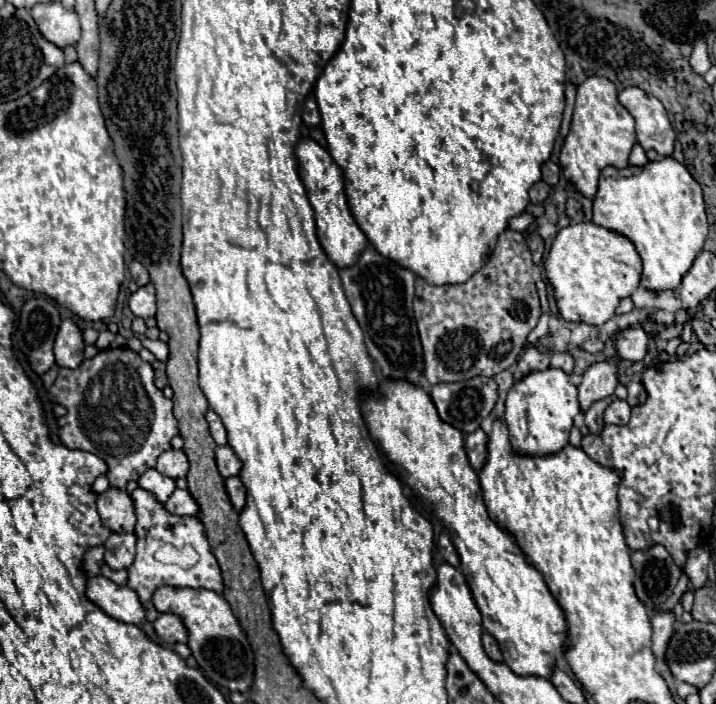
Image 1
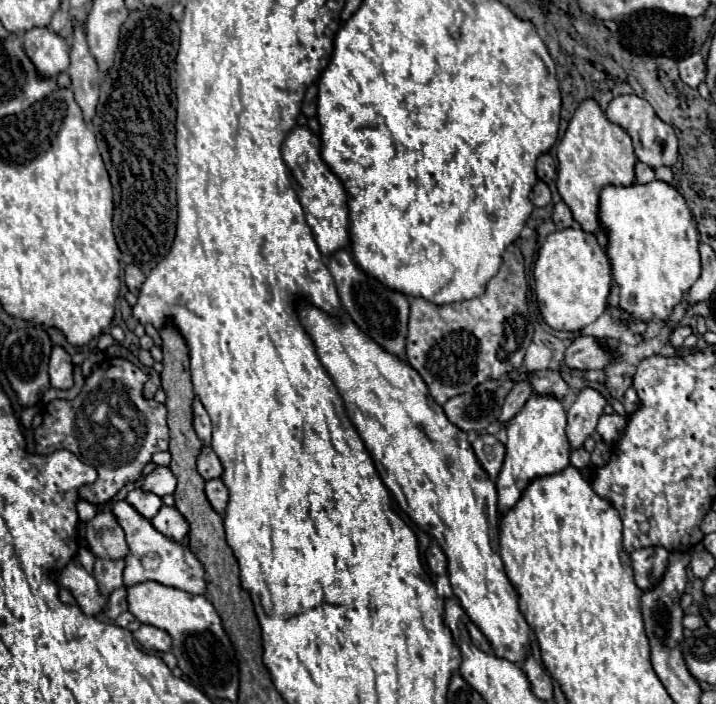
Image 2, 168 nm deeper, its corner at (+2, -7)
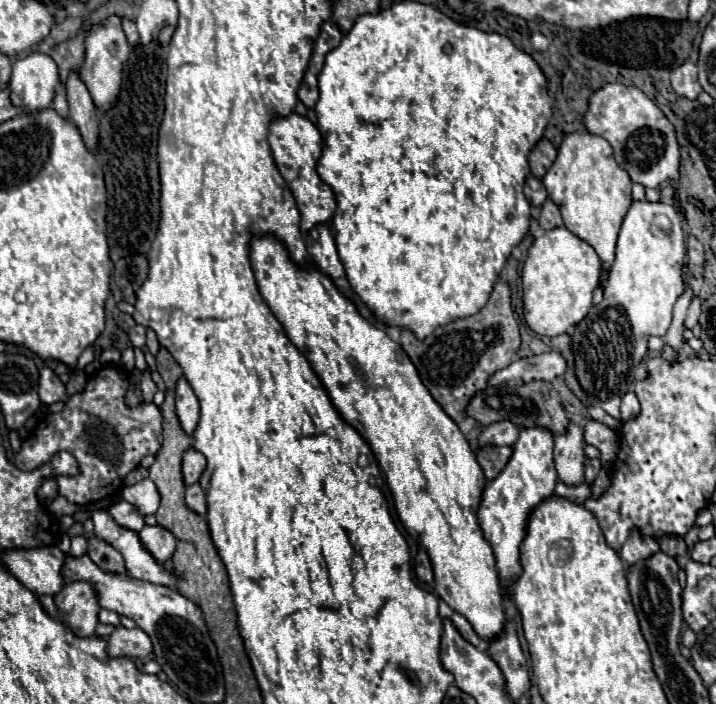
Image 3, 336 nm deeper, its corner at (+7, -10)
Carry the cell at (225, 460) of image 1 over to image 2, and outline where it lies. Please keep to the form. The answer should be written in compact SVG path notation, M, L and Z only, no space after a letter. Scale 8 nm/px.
M203 446L201 452L199 452L199 460L197 460L197 472L203 476L203 480L213 480L213 478L219 478L221 472L223 472L223 466L217 458L217 454L209 448L209 446Z

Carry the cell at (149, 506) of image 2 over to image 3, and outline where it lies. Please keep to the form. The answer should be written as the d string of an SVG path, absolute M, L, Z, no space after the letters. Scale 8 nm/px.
M116 501L112 507L110 507L110 513L112 517L122 525L122 527L128 527L132 531L140 531L144 527L144 515L128 501Z

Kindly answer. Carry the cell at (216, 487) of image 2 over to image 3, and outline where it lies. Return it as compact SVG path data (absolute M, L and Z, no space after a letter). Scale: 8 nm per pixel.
M194 483L190 487L186 487L186 505L196 511L198 515L206 517L208 513L208 503L206 503L206 493L204 489L200 487L200 483Z

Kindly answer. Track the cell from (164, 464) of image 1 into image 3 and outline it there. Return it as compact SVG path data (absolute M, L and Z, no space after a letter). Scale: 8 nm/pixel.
M142 479L134 485L128 485L124 487L122 491L122 497L136 505L138 511L142 511L142 515L150 515L150 513L156 513L158 505L160 505L160 493L156 489L156 485L150 481L150 479Z

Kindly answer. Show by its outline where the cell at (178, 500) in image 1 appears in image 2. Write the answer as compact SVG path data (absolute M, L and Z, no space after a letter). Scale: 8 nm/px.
M163 506L151 520L151 524L167 538L175 542L183 542L189 534L189 524L187 520L173 508L173 506Z

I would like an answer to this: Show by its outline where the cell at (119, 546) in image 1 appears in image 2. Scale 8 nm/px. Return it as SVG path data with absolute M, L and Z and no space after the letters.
M97 558L95 568L93 568L93 576L95 576L99 592L103 596L109 596L113 590L123 586L123 566L125 566L125 560L101 560L101 558Z

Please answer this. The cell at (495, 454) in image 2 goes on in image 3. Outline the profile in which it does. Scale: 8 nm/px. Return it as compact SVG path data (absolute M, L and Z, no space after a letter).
M484 445L476 451L478 463L488 481L494 479L498 471L502 471L502 467L506 465L506 459L510 459L510 451L512 447L498 447L498 445Z

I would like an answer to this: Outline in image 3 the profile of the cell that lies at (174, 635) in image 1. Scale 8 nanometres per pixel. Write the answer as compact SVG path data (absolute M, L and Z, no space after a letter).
M118 625L114 629L114 633L108 637L108 655L110 657L132 657L132 659L142 659L146 655L150 655L154 651L150 637L134 627L134 629L126 629L122 625Z

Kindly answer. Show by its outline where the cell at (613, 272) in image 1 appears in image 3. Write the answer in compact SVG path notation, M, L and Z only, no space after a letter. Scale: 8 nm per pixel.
M556 227L538 237L528 249L528 257L522 269L522 293L524 293L524 319L528 327L538 335L562 335L570 327L576 327L592 309L592 293L600 279L600 257L596 251L582 241L578 235L570 233L566 227Z

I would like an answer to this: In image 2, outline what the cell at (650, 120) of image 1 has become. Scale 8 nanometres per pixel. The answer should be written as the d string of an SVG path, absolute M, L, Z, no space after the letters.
M623 94L623 96L617 96L609 102L607 110L605 110L605 116L607 120L611 120L613 124L621 126L629 136L631 136L631 142L633 142L633 148L635 148L635 156L637 160L641 160L643 164L651 166L653 170L659 168L659 166L673 166L677 162L677 136L675 136L675 130L665 124L653 110L653 106L645 100L645 98L639 98L635 94Z

